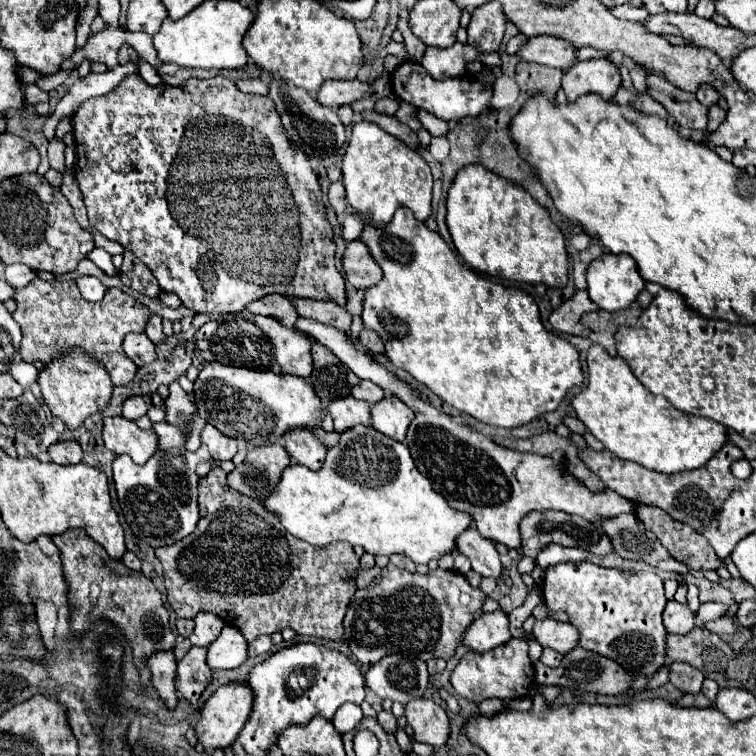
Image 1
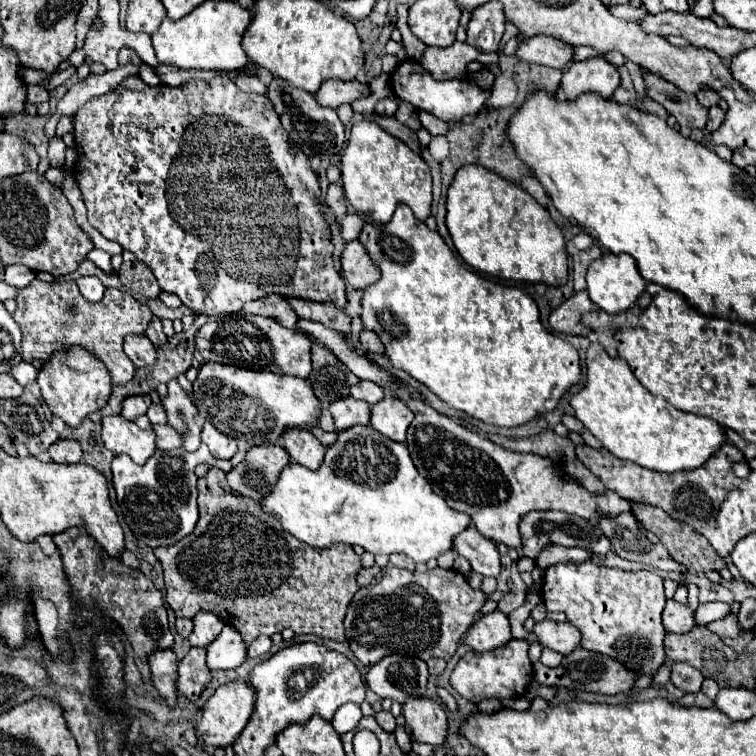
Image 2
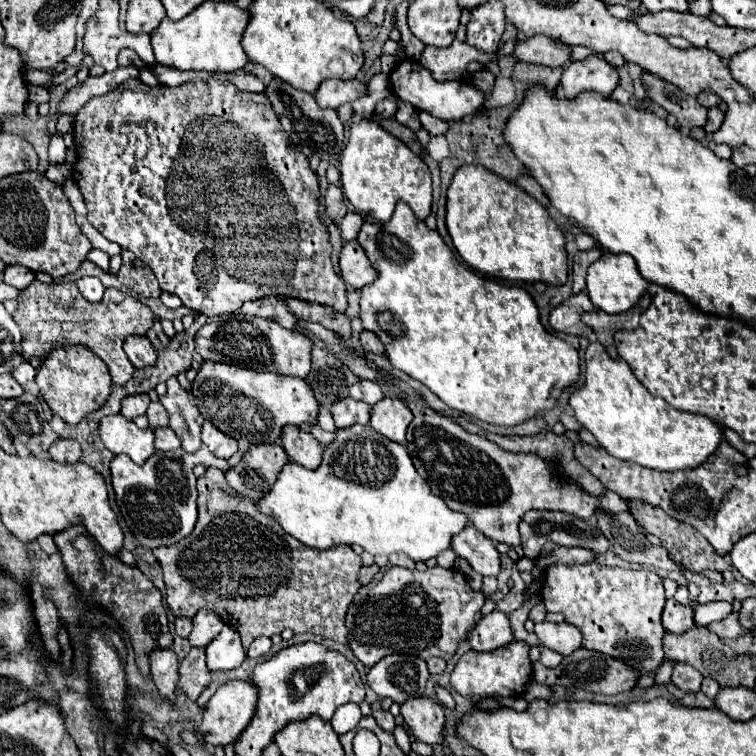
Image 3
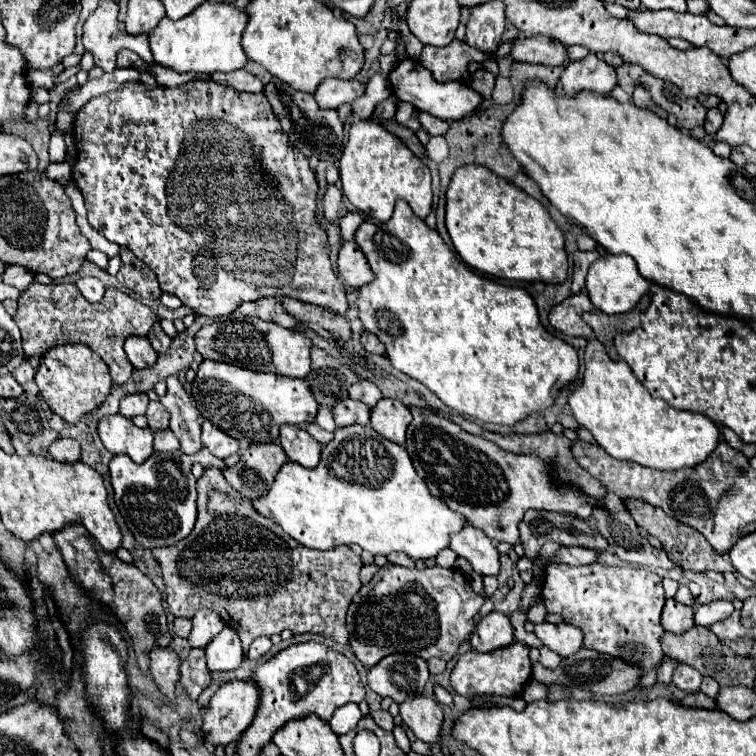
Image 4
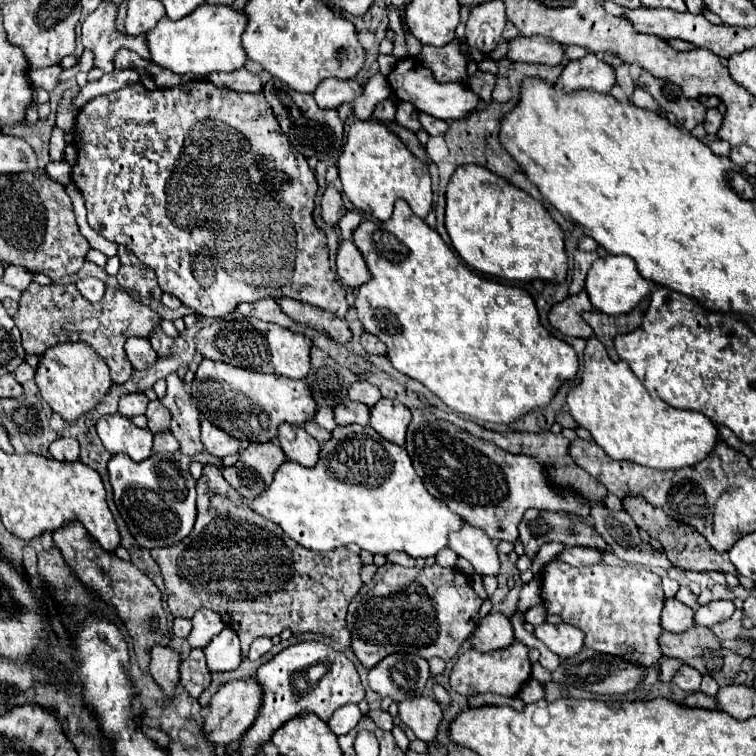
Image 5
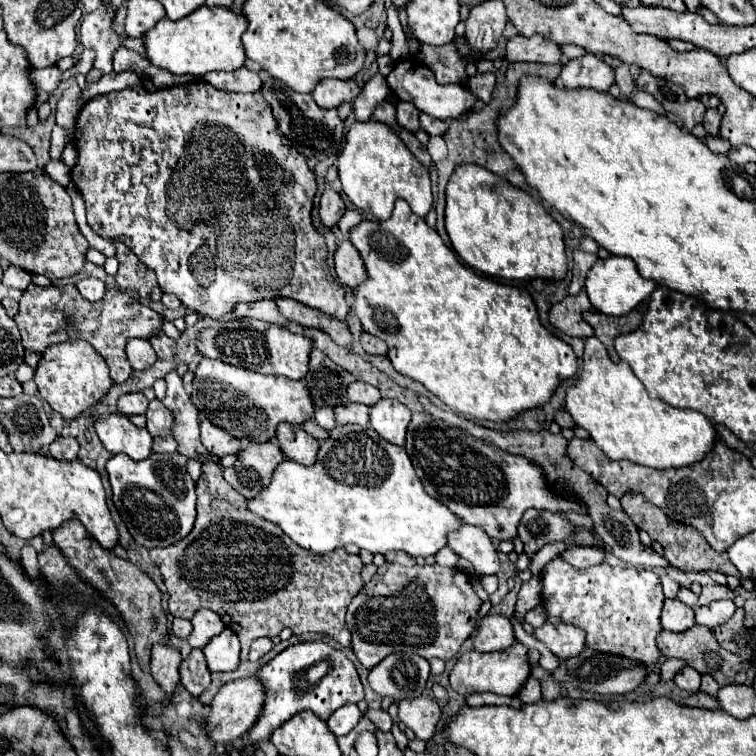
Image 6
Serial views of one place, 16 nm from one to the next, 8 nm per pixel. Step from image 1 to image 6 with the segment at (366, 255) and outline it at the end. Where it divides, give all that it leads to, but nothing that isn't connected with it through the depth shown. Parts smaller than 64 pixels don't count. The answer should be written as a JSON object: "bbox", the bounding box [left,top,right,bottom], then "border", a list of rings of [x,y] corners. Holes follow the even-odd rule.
{"bbox":[334,240,368,288],"border":[[[344,240],[338,244],[334,260],[336,260],[336,274],[340,284],[348,288],[356,288],[364,280],[368,280],[368,272],[364,268],[360,252],[352,246],[350,240]]]}

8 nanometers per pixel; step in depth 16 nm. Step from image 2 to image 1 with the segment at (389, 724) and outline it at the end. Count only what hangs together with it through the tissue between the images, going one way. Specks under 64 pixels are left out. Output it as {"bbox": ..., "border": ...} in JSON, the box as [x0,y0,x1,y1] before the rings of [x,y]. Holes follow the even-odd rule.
{"bbox":[376,712,398,734],"border":[[[380,712],[380,714],[376,716],[376,720],[378,720],[378,724],[380,724],[388,734],[396,734],[398,724],[396,724],[396,716],[394,716],[392,712]]]}

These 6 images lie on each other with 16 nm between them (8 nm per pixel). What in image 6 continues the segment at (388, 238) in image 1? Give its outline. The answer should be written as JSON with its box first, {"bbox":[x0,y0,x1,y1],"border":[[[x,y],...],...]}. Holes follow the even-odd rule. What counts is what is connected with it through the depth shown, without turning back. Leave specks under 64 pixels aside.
{"bbox":[350,200,578,422],"border":[[[396,200],[396,206],[394,206],[394,212],[390,216],[390,220],[384,220],[384,222],[374,222],[374,220],[362,220],[356,228],[352,228],[350,232],[350,240],[352,244],[358,248],[358,252],[362,254],[362,260],[368,268],[368,282],[360,284],[356,288],[356,298],[354,298],[354,310],[356,310],[356,316],[358,320],[362,322],[364,330],[368,334],[374,334],[378,336],[380,340],[386,342],[388,346],[388,358],[392,362],[392,366],[404,374],[404,376],[410,376],[412,380],[418,380],[420,384],[424,384],[432,394],[436,394],[444,404],[448,404],[452,410],[458,410],[458,412],[464,412],[464,414],[470,414],[474,418],[480,418],[480,420],[490,420],[490,422],[510,422],[514,418],[518,418],[520,414],[528,412],[528,410],[536,410],[536,408],[544,408],[550,398],[554,396],[556,388],[560,386],[560,382],[564,378],[572,378],[578,370],[578,360],[576,360],[576,354],[572,350],[572,346],[568,346],[564,340],[556,338],[554,334],[550,334],[538,320],[538,312],[536,312],[536,304],[532,300],[532,296],[528,294],[526,288],[518,288],[518,286],[506,286],[506,284],[500,284],[488,276],[480,276],[476,274],[476,270],[472,270],[470,266],[462,264],[456,254],[444,244],[444,240],[440,238],[440,234],[436,230],[432,230],[424,218],[416,216],[408,202],[406,200]]]}

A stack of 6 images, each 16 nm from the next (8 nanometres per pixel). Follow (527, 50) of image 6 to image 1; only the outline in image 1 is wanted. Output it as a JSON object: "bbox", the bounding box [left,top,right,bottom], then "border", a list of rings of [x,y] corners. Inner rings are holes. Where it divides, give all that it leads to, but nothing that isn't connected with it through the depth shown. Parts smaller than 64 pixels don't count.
{"bbox":[518,36,578,72],"border":[[[536,36],[530,38],[526,46],[522,46],[518,56],[526,62],[552,66],[566,72],[574,62],[578,62],[576,52],[576,46],[568,44],[568,40],[556,40],[554,36]]]}

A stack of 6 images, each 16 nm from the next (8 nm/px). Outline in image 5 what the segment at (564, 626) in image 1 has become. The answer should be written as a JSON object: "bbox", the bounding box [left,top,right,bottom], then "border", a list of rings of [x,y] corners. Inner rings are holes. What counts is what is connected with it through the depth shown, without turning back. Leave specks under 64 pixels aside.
{"bbox":[534,622,584,658],"border":[[[544,622],[534,630],[536,638],[542,640],[560,658],[574,656],[584,646],[584,632],[572,624],[550,624]]]}

